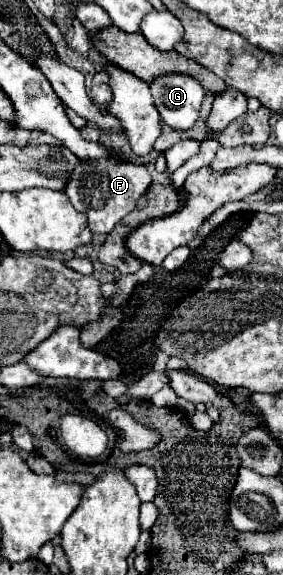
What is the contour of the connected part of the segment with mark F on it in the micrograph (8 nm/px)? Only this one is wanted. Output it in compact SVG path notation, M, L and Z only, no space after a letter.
M102 158L102 162L80 162L78 170L74 170L74 174L70 176L64 194L70 198L70 204L78 212L84 212L86 202L88 226L94 234L108 234L128 212L134 210L138 198L146 192L150 184L152 178L146 166L114 162L114 158Z

